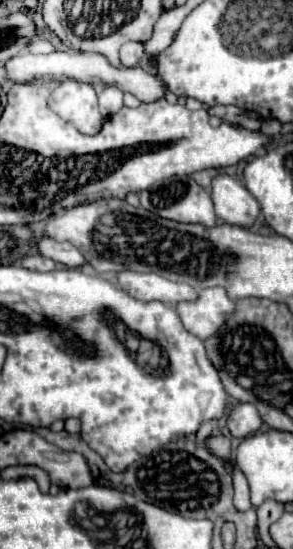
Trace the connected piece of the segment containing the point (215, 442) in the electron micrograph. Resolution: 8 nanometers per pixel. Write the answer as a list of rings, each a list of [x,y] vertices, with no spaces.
[[[223,435],[209,437],[207,447],[211,449],[213,455],[217,455],[217,457],[221,457],[221,459],[229,459],[229,457],[231,457],[231,443],[229,443],[229,439],[223,437]]]

